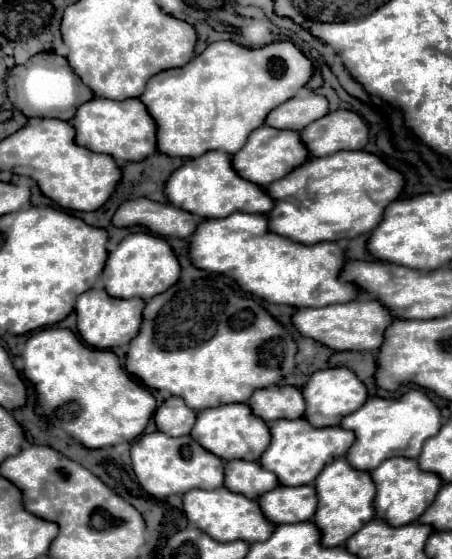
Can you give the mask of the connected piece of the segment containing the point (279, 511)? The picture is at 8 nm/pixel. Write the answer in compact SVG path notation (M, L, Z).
M276 486L258 498L262 516L272 524L296 524L312 520L316 512L314 486Z

